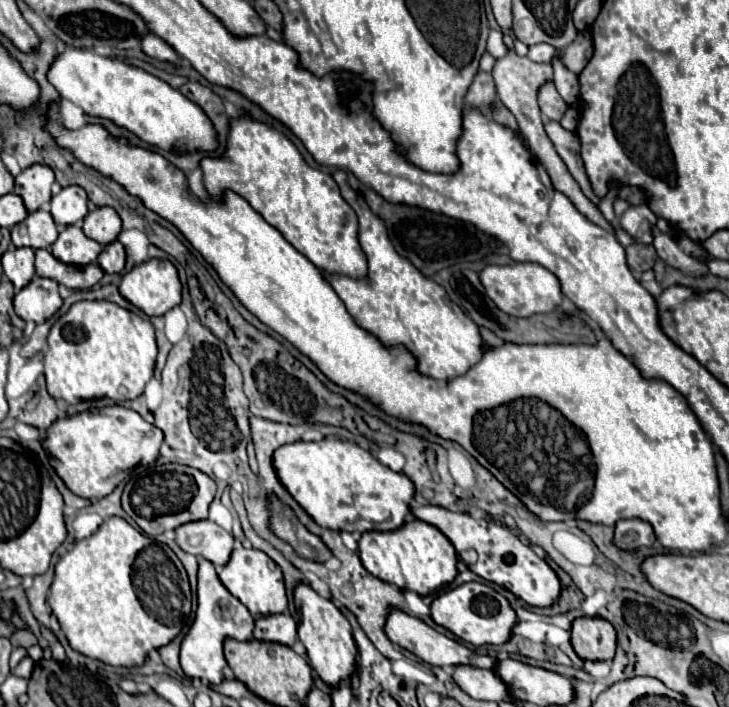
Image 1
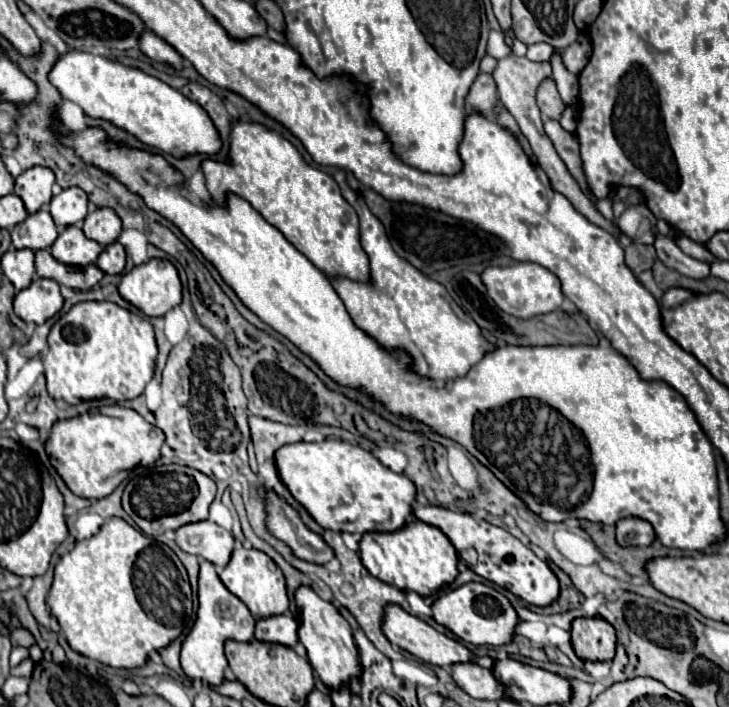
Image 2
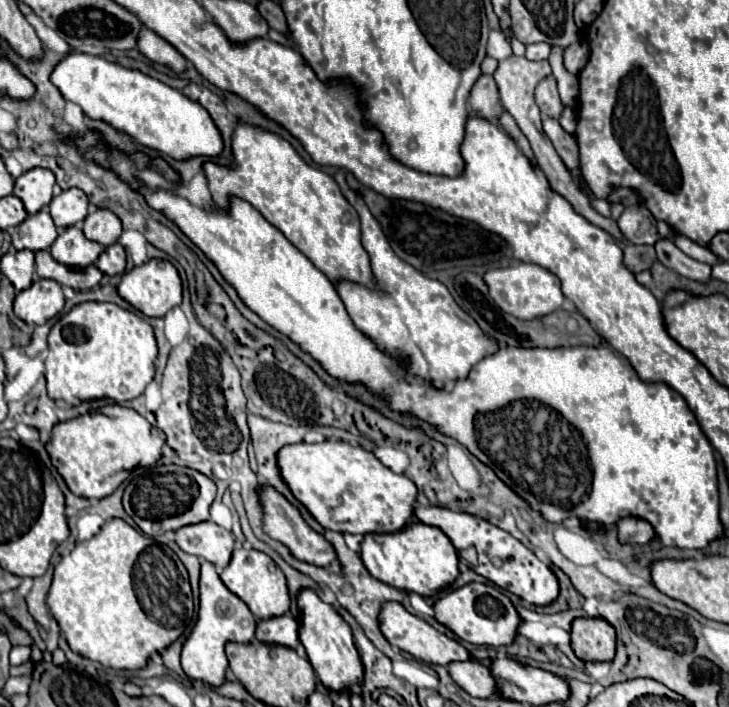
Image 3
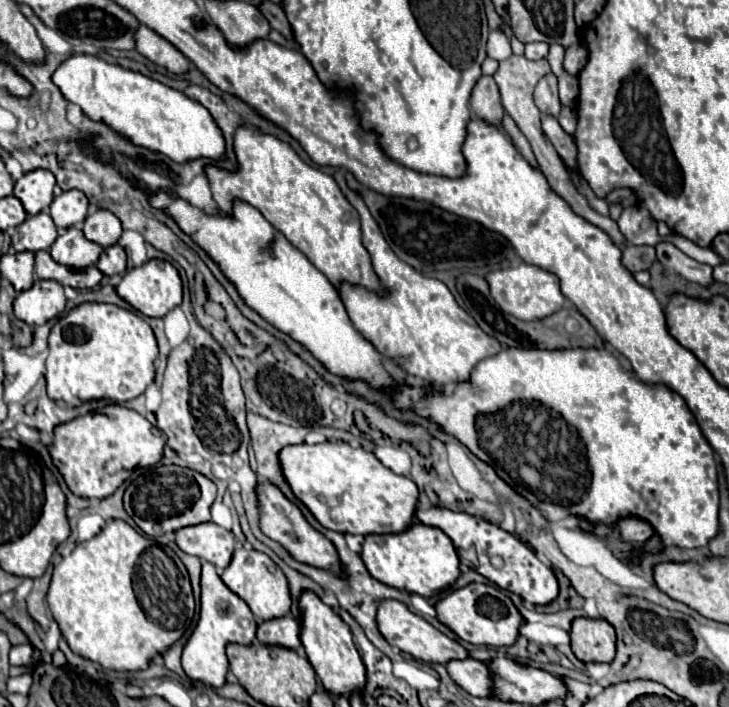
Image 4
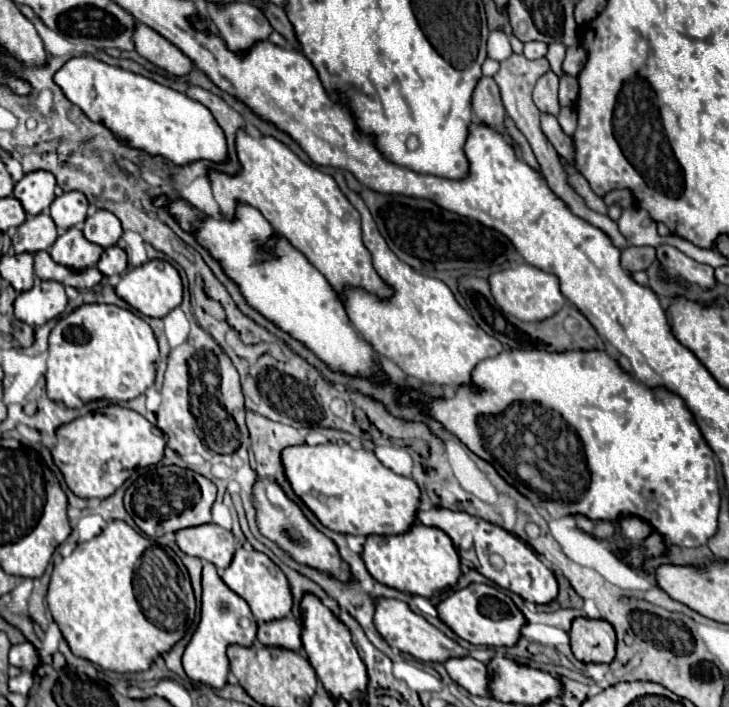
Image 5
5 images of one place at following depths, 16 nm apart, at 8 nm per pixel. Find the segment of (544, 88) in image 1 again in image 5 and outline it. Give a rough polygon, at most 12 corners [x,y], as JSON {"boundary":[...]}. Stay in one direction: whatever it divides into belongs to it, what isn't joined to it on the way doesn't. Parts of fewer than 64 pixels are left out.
{"boundary":[[548,70],[536,82],[534,104],[558,114],[558,76]]}

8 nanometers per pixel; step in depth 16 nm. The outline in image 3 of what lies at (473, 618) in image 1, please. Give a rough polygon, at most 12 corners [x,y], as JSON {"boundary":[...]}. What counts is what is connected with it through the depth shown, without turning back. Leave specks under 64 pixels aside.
{"boundary":[[466,584],[436,620],[470,644],[508,646],[522,622],[506,594]]}

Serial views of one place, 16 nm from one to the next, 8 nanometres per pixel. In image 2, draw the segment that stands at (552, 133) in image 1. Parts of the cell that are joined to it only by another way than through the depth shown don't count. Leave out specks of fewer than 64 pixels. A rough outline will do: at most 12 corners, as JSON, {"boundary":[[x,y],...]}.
{"boundary":[[544,120],[544,132],[570,174],[592,200],[582,172],[576,136],[556,120]]}

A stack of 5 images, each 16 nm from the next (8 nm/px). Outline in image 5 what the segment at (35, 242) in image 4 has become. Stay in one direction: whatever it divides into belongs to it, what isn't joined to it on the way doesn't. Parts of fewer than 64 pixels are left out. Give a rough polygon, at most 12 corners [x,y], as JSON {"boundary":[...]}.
{"boundary":[[28,216],[12,236],[16,254],[48,250],[58,238],[52,218]]}

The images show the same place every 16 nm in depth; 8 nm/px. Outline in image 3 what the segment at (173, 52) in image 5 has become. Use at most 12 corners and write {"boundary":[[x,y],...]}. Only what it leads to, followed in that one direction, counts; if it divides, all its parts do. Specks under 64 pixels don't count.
{"boundary":[[142,26],[140,54],[176,74],[188,60],[170,42]]}

